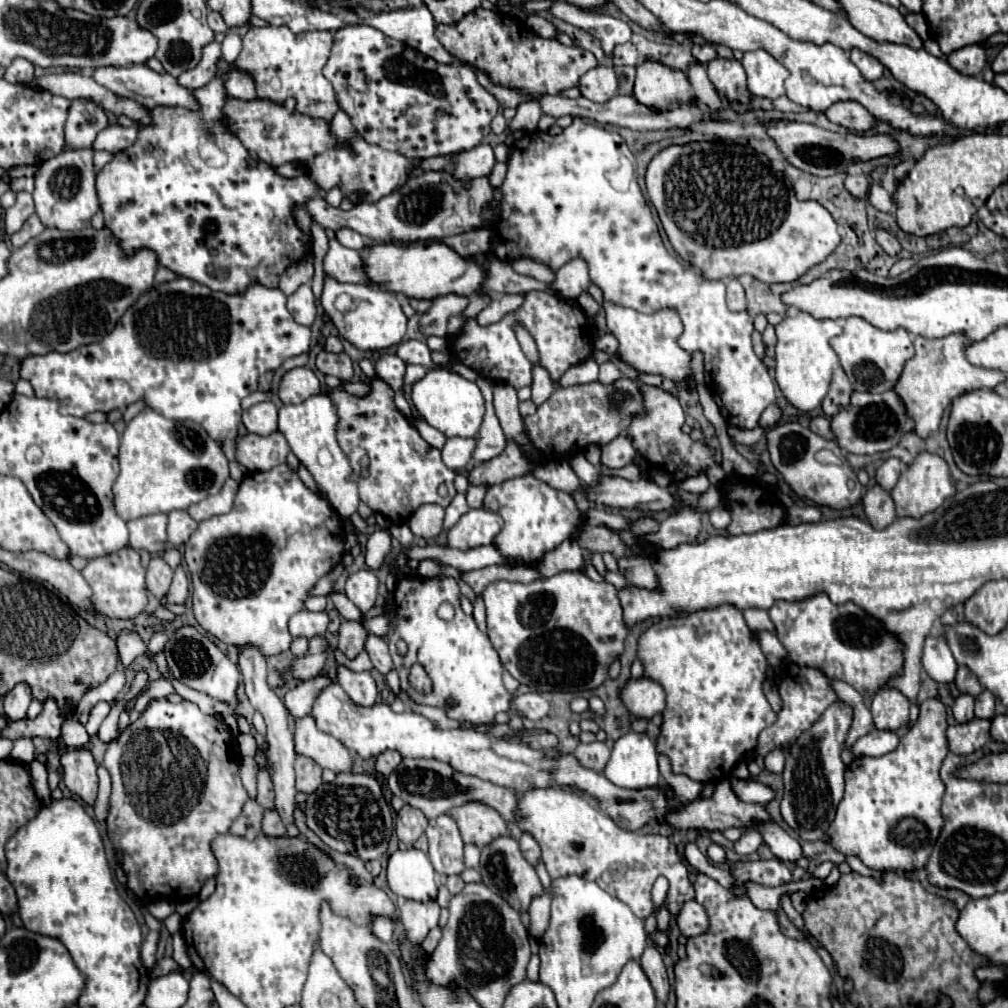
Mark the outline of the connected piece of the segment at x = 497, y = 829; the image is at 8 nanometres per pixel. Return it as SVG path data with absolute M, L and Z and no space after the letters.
M469 801L451 809L451 817L457 821L461 837L465 843L473 843L477 847L487 845L493 837L507 833L505 819L489 805L479 801Z

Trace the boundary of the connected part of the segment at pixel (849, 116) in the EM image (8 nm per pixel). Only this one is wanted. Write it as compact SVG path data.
M837 101L825 111L831 123L847 127L849 131L867 131L875 127L875 117L857 101Z

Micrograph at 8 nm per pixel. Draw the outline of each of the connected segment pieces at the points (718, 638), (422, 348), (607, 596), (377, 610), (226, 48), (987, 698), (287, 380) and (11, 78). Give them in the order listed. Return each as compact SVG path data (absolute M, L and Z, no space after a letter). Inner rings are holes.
M733 605L665 617L659 623L653 623L637 641L637 657L645 667L643 677L657 681L667 693L657 751L671 759L673 773L683 773L699 783L725 781L745 753L755 749L759 733L777 719L763 693L767 659L761 653L759 643L751 639L743 613Z
M403 341L397 349L397 355L405 361L406 364L425 365L433 367L429 347L423 341Z
M561 571L549 579L535 579L531 583L493 581L481 599L487 609L487 631L495 651L505 669L533 691L571 691L585 693L597 689L607 679L609 665L621 657L629 627L623 621L623 609L617 589L605 581L591 581L581 571Z
M383 605L374 606L371 611L363 613L361 619L357 621L343 621L339 627L339 649L349 657L355 659L363 649L365 649L365 639L369 637L367 629L365 629L365 621L369 621L371 617L380 615L383 611Z
M229 31L221 43L221 51L223 51L223 59L233 63L237 59L237 55L241 53L241 37L237 31Z
M983 691L975 697L975 717L977 719L993 719L995 715L995 695L991 691Z
M295 367L281 377L279 399L283 403L301 403L313 393L319 393L319 379L309 367Z
M17 59L7 67L5 79L9 83L31 83L35 79L35 65L27 59Z

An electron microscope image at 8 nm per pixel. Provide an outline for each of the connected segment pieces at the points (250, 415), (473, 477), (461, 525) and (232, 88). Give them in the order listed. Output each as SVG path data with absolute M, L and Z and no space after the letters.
M263 401L243 411L243 423L249 433L269 435L277 431L277 407L271 401Z
M509 441L505 447L505 453L501 453L501 457L495 457L493 461L485 461L485 463L477 465L469 473L469 481L491 487L491 485L503 483L507 479L527 475L531 469L533 469L533 463L527 461L525 453L521 453L521 449L517 447L515 441Z
M469 509L449 529L447 543L455 549L471 549L477 545L489 545L501 531L501 515L481 509Z
M231 69L229 73L229 79L225 83L227 91L237 97L237 99L243 99L243 101L253 101L253 91L255 91L255 83L251 79L249 73L245 71L239 71L239 69Z

